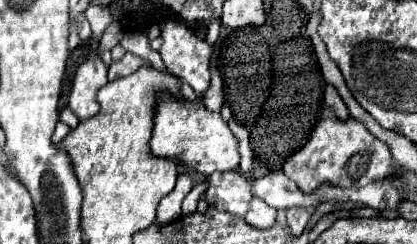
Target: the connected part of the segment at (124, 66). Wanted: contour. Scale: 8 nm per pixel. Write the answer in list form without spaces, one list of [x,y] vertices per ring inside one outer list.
[[[125,54],[123,60],[111,64],[111,68],[109,68],[109,80],[117,80],[121,76],[129,76],[137,68],[141,68],[141,66],[149,66],[149,62],[139,58],[139,56],[135,56],[135,54]]]

